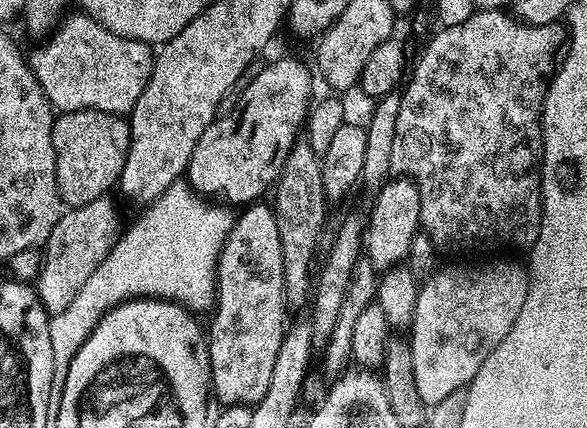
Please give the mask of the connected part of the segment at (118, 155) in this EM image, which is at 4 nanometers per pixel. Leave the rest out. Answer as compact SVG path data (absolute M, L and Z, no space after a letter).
M69 111L59 116L58 130L55 132L54 138L56 140L56 183L60 187L60 198L65 204L71 205L73 208L86 205L95 198L107 196L111 192L111 187L115 188L119 184L120 174L124 171L129 151L133 145L132 129L127 118L113 115L110 111Z

